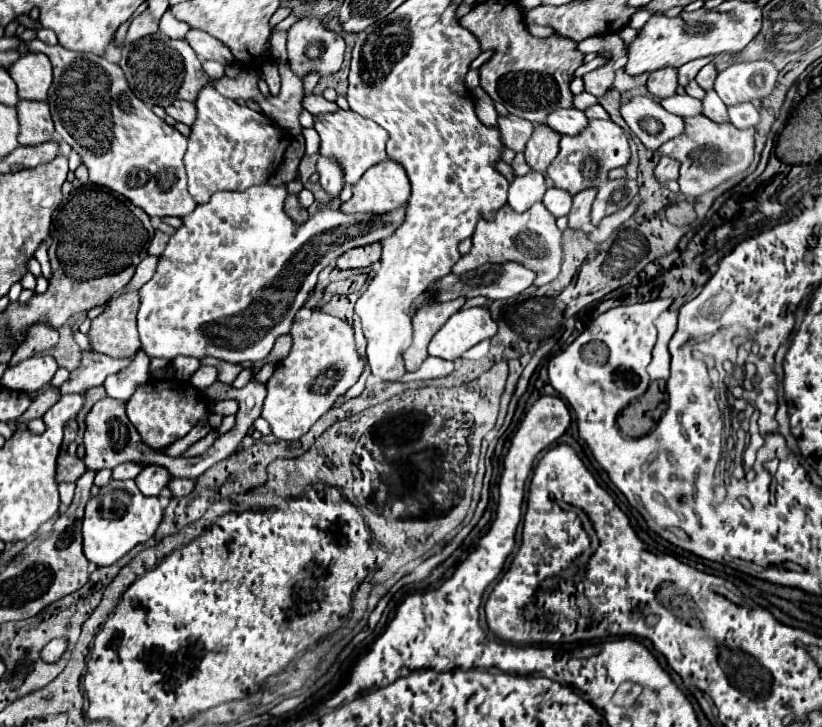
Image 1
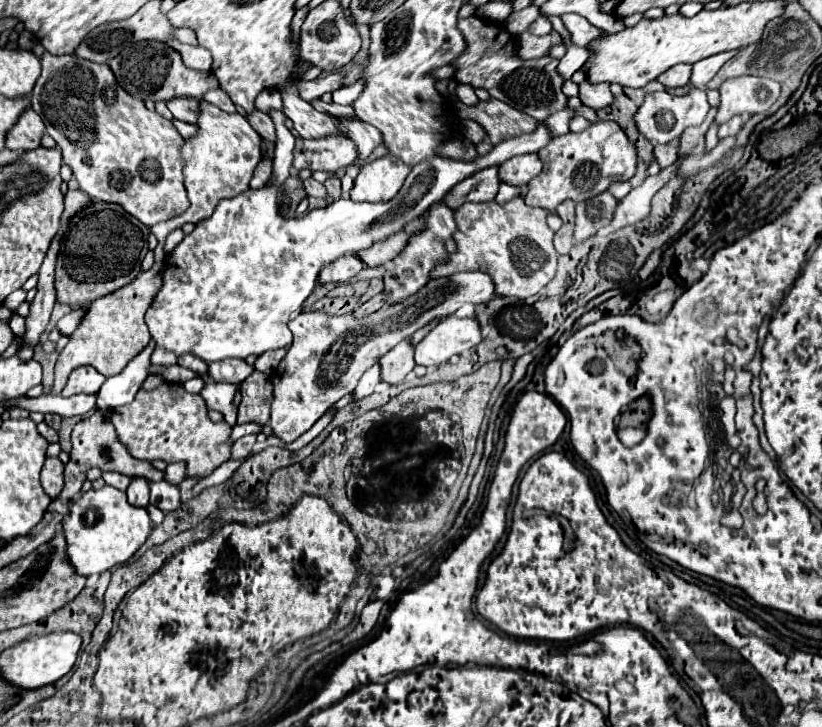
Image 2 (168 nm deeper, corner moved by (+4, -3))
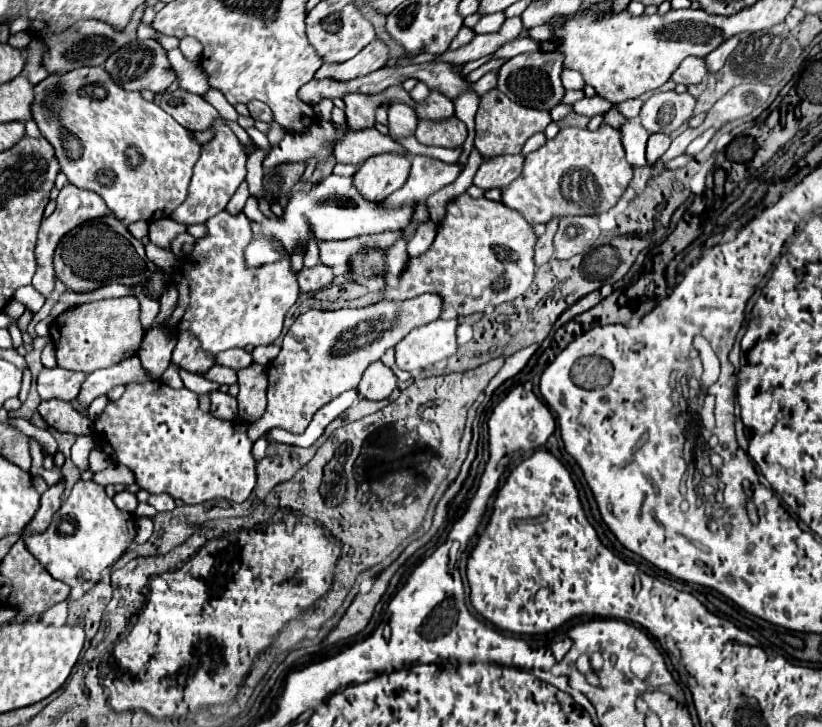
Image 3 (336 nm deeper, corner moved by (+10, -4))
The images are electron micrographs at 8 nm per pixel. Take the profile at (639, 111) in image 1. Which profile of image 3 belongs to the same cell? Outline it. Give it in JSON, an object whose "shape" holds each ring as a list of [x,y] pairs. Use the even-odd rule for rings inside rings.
{"shape":[[[656,92],[644,102],[640,110],[640,122],[650,134],[672,134],[692,118],[694,106],[696,98],[688,92]]]}

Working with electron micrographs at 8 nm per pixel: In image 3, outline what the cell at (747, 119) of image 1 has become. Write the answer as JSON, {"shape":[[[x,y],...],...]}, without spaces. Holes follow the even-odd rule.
{"shape":[[[716,128],[706,130],[704,134],[700,134],[700,136],[698,136],[690,146],[688,146],[688,150],[686,150],[686,152],[688,152],[688,154],[698,154],[700,150],[704,150],[704,146],[712,140],[712,136],[714,136],[714,134],[716,134]]]}

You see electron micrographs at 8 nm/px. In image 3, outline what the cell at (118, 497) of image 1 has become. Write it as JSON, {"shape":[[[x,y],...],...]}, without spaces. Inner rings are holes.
{"shape":[[[76,482],[70,496],[64,500],[60,510],[54,514],[50,528],[44,534],[34,534],[34,536],[24,536],[24,542],[28,550],[36,556],[36,560],[60,582],[68,586],[80,586],[84,592],[100,578],[102,572],[106,572],[132,544],[136,536],[136,518],[130,512],[120,510],[112,498],[106,496],[104,488],[98,486],[96,482]]]}

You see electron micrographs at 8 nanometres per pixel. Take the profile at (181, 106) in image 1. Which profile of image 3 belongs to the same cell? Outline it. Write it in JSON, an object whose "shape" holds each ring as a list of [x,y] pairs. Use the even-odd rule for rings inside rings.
{"shape":[[[180,88],[164,94],[160,108],[164,108],[164,112],[168,112],[178,124],[192,132],[206,130],[212,124],[212,118],[218,118],[218,112],[208,102]]]}

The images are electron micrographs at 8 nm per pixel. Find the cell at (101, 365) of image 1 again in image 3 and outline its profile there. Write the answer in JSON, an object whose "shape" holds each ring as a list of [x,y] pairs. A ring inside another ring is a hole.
{"shape":[[[44,368],[38,374],[38,394],[42,400],[64,400],[70,402],[76,398],[82,382],[86,380],[84,372],[64,370],[64,368]]]}

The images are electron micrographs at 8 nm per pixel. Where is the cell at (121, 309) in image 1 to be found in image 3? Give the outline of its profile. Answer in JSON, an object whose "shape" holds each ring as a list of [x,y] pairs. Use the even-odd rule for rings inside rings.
{"shape":[[[122,298],[98,300],[66,310],[58,318],[54,318],[50,326],[50,336],[56,346],[58,366],[90,374],[94,370],[114,366],[122,362],[126,356],[128,358],[134,356],[144,336],[138,314],[140,314],[138,302],[126,302]]]}

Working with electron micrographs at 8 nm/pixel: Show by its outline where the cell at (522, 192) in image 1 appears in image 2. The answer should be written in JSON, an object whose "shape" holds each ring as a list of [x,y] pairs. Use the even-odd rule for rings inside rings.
{"shape":[[[500,185],[500,189],[498,189],[498,193],[496,193],[496,203],[504,203],[504,201],[510,201],[510,197],[514,199],[514,197],[518,197],[520,195],[520,187],[510,187],[510,185]]]}

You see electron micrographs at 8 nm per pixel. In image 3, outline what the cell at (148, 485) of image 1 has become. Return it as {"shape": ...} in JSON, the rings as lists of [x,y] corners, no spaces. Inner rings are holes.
{"shape":[[[122,490],[114,496],[114,504],[120,508],[120,510],[128,510],[128,512],[134,512],[138,508],[138,498],[136,494],[128,492],[128,490]]]}

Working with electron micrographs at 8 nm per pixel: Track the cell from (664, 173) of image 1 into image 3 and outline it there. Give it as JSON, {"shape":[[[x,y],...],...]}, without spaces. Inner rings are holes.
{"shape":[[[652,134],[648,138],[648,148],[646,148],[648,164],[654,164],[670,148],[670,142],[672,142],[672,138],[666,134]]]}

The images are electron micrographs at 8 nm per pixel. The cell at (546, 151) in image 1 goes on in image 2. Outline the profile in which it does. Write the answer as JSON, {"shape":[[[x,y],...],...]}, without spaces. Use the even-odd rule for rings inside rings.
{"shape":[[[526,153],[504,161],[498,167],[498,177],[502,183],[508,185],[528,185],[528,181],[536,177],[540,171],[542,171],[542,163],[538,161],[538,155]]]}

